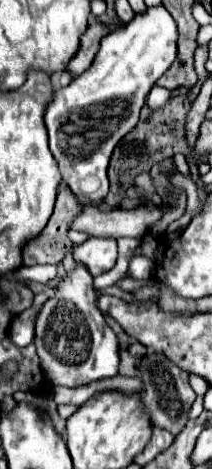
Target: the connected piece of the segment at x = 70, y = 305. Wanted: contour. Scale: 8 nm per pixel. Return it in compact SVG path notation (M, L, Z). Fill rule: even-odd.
M77 263L71 273L67 273L63 279L59 279L55 287L55 295L43 303L35 317L35 339L37 355L41 359L41 369L51 385L63 385L63 387L79 387L87 385L97 379L115 377L119 373L119 341L117 335L111 331L111 327L105 323L105 317L101 309L97 307L97 291L93 287L93 275Z

